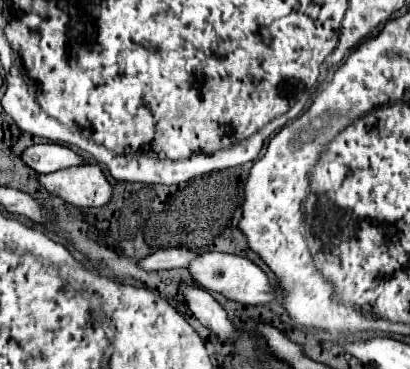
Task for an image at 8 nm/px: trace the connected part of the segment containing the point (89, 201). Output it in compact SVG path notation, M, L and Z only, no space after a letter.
M87 164L39 176L39 182L51 194L79 208L105 206L113 196L113 188L97 164Z

